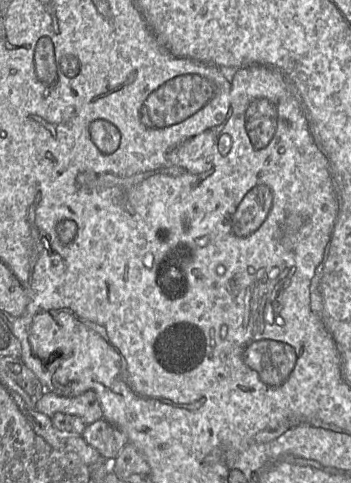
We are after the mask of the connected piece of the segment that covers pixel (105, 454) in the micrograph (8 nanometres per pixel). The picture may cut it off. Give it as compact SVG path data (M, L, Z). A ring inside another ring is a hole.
M103 418L86 425L81 436L106 460L114 460L128 442L121 430Z

